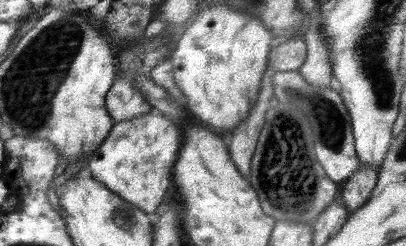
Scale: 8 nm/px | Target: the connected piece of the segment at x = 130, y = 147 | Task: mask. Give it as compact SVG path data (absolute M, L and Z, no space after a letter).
M153 109L147 115L114 123L108 138L88 161L87 172L127 202L144 210L144 213L154 213L168 189L170 171L180 145L180 129L170 121L167 114Z

